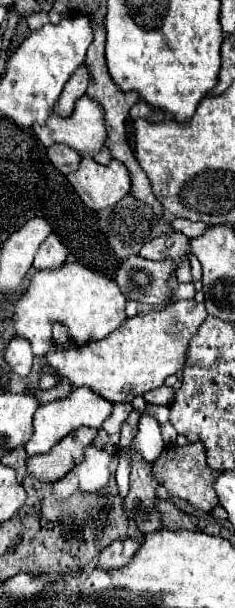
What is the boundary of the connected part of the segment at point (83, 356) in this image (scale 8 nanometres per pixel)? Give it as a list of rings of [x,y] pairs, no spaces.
[[[177,301],[165,305],[161,311],[137,313],[135,317],[125,319],[121,329],[113,331],[109,337],[81,347],[75,347],[69,341],[61,325],[53,325],[53,339],[61,345],[69,345],[69,349],[47,353],[45,359],[75,387],[89,387],[111,403],[131,403],[135,397],[161,387],[169,375],[177,375],[177,371],[187,367],[189,341],[205,319],[207,309],[203,303]]]

